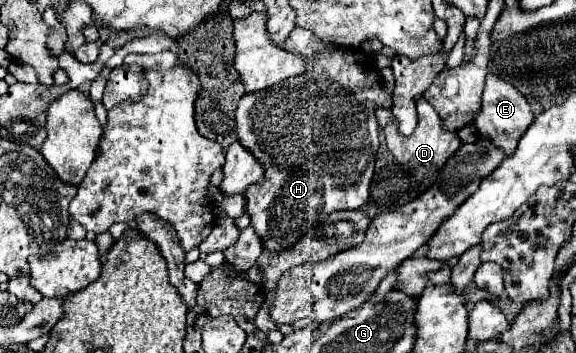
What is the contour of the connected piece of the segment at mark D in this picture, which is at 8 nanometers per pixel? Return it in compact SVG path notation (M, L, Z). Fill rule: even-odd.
M418 98L416 100L416 106L418 106L418 126L414 130L412 136L402 136L398 134L396 130L396 124L390 124L384 128L384 134L386 134L386 144L388 144L388 150L396 156L396 160L416 178L416 180L424 180L432 174L436 174L448 158L452 158L456 154L456 150L462 146L462 140L458 134L448 134L446 130L442 130L442 120L438 116L438 112L424 100L424 98Z

